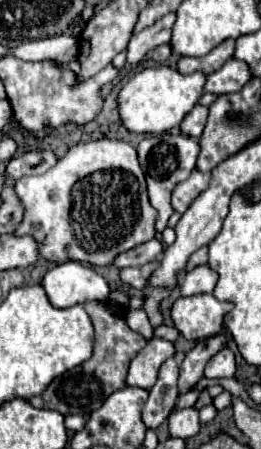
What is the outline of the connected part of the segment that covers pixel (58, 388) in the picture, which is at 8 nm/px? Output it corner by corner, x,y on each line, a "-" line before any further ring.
88,301
84,305
84,309
90,315
94,329
96,329
94,355
88,361
84,361
82,365
56,377
42,395
32,397
30,403
38,409
54,409
62,415
76,413
76,415
88,417
92,411
102,407
102,403
114,391
118,391
126,385
126,373
128,373
130,359
146,345
146,339
128,327
122,307
116,307
110,301

